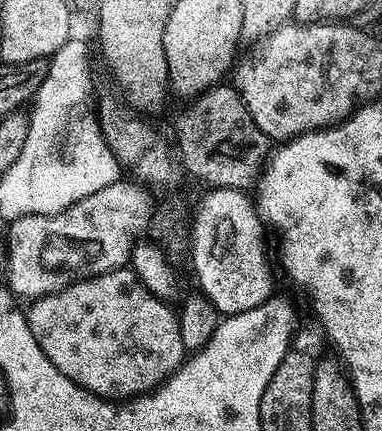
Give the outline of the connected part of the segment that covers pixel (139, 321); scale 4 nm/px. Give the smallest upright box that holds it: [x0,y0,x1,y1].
[25,267,188,403]

